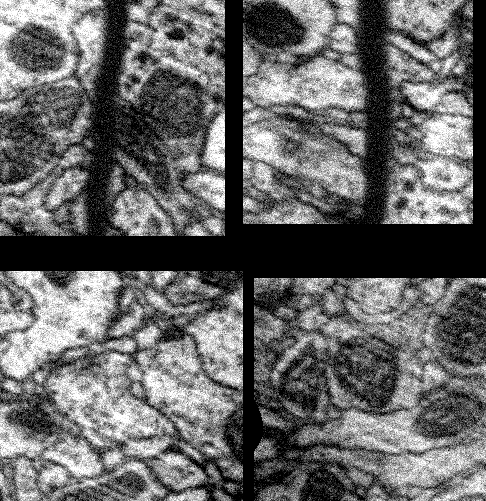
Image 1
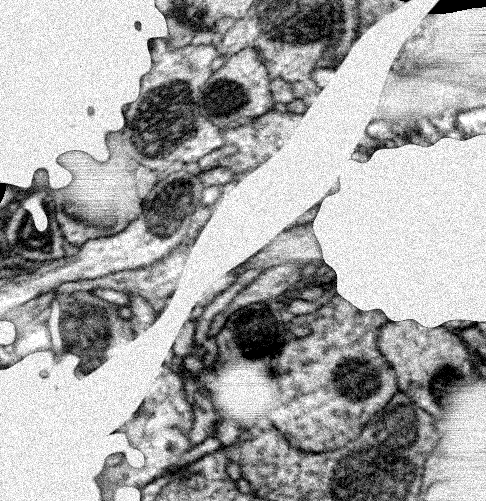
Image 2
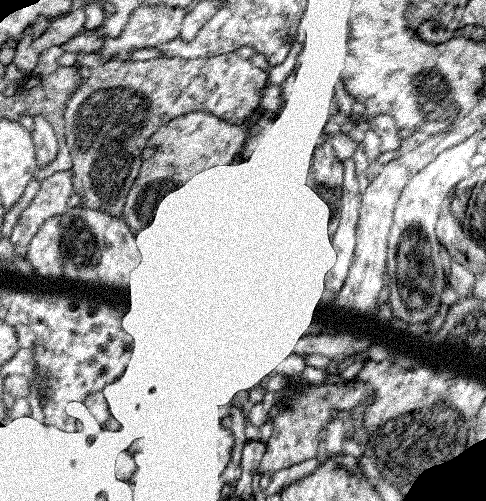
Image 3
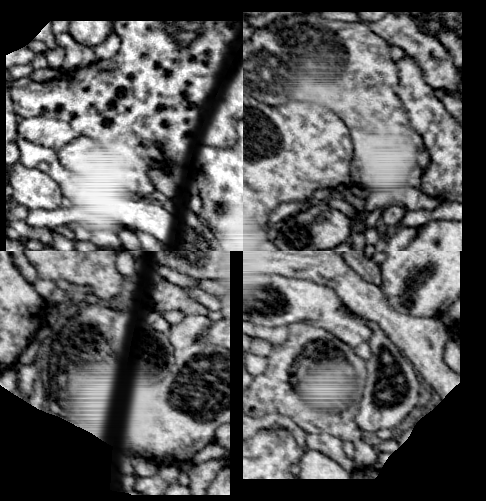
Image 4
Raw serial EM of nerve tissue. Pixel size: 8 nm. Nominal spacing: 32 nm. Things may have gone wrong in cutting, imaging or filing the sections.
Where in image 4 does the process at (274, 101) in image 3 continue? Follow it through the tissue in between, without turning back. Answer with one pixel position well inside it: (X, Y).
(377, 198)

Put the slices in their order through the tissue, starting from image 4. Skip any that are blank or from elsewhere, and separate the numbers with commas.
4, 3, 1, 2

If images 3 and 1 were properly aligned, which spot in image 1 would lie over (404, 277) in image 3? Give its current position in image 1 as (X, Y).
(464, 420)

